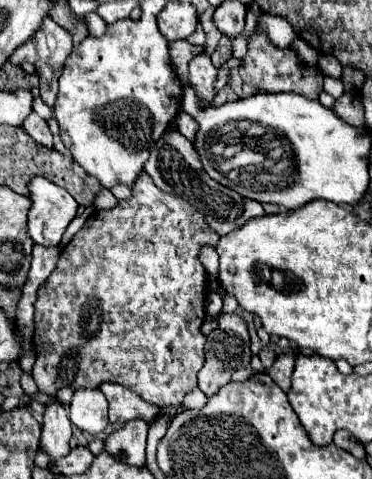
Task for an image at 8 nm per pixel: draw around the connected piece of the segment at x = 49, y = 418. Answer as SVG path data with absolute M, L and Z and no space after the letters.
M52 397L52 401L46 403L40 445L50 455L50 459L60 459L70 451L68 447L70 437L72 437L72 423L68 419L68 413L64 405L56 397Z

